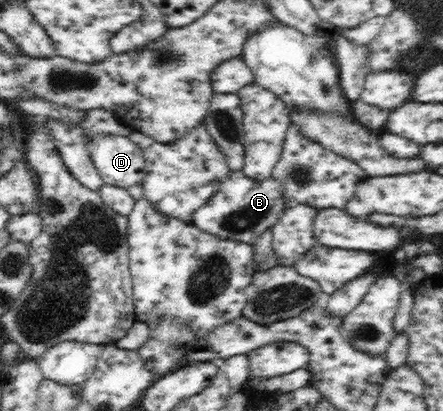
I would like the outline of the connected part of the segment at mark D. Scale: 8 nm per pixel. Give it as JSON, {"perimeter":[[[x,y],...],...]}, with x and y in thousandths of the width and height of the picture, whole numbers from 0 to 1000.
{"perimeter":[[[219,328],[196,348],[196,370],[235,448],[296,457],[327,440],[323,363],[269,328]]]}

